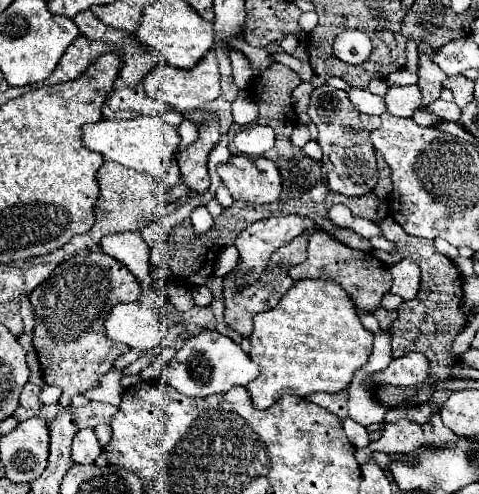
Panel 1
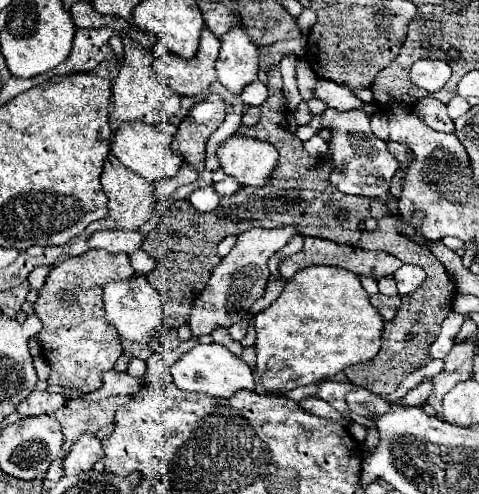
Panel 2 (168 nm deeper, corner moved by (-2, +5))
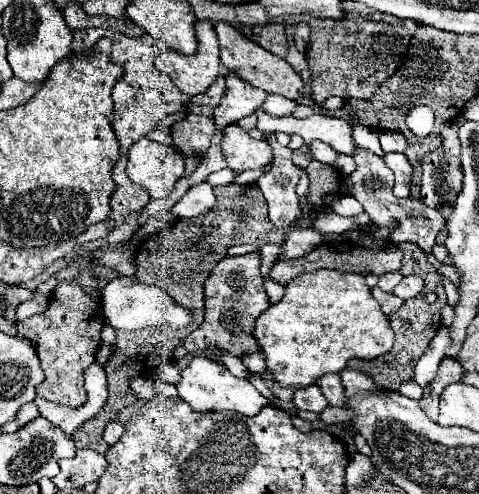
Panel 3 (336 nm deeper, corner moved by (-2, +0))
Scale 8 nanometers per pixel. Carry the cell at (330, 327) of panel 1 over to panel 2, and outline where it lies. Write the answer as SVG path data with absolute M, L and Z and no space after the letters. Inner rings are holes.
M310 266L286 282L284 292L254 318L256 326L256 392L284 394L342 372L346 366L372 360L380 350L384 320L370 304L360 278L338 266Z

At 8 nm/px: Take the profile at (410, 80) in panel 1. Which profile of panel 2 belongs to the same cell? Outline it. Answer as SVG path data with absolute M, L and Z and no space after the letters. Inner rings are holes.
M418 60L410 70L410 80L428 92L444 88L448 78L450 78L450 68L446 62L440 60Z

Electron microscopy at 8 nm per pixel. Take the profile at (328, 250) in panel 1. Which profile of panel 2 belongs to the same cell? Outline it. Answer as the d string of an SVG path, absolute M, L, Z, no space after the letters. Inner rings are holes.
M304 238L304 248L294 254L294 256L288 256L280 262L278 266L278 272L290 280L298 270L304 270L308 266L316 266L316 264L328 264L328 266L340 266L340 268L346 268L346 270L352 270L354 274L358 276L372 276L376 280L380 280L382 276L388 276L388 274L394 274L402 262L398 258L392 258L384 252L368 252L368 250L362 250L362 248L356 248L356 246L344 246L344 244L336 244L332 240L324 240L324 238Z

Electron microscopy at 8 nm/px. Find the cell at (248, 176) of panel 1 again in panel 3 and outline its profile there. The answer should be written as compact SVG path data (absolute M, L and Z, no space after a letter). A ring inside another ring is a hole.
M232 123L224 129L222 153L234 173L260 169L272 161L272 147L266 141L252 139L240 125Z

